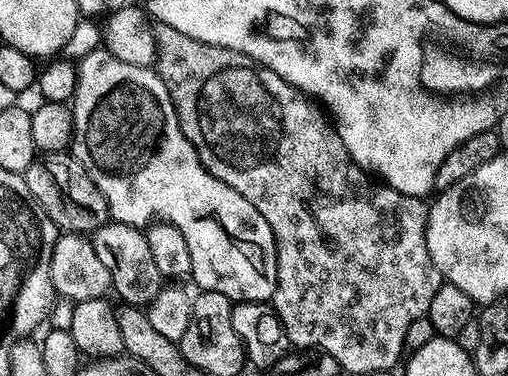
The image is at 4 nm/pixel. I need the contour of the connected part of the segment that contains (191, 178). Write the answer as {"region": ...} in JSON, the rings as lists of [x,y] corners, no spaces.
{"region":[[[104,49],[87,53],[78,64],[77,88],[71,100],[71,110],[73,113],[71,153],[81,162],[83,169],[87,169],[91,181],[95,181],[95,185],[103,193],[107,215],[112,222],[144,228],[146,224],[159,216],[171,225],[175,225],[179,229],[179,233],[183,233],[183,241],[187,241],[187,253],[191,253],[191,279],[198,283],[198,288],[201,291],[223,293],[223,297],[227,297],[232,304],[267,303],[272,300],[277,284],[277,242],[271,233],[271,225],[267,225],[267,221],[263,221],[263,213],[259,213],[259,209],[255,209],[255,205],[251,205],[251,201],[247,201],[247,197],[243,197],[243,193],[235,193],[235,189],[231,189],[231,185],[219,181],[219,177],[212,175],[202,165],[196,149],[191,145],[191,141],[187,141],[187,137],[179,125],[179,117],[175,105],[171,101],[171,93],[167,93],[167,85],[163,85],[163,81],[153,67],[127,65],[127,61],[114,59],[113,54]]]}

